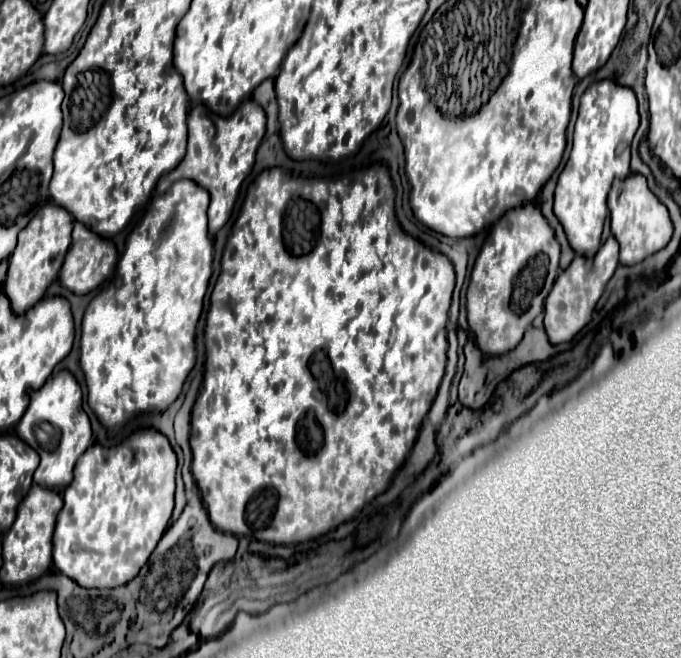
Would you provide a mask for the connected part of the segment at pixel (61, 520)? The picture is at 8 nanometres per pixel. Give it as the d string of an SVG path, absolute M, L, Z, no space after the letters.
M148 427L146 431L134 431L128 439L114 447L90 445L88 451L76 461L74 479L64 489L64 507L56 519L52 537L54 545L54 567L74 579L80 587L118 587L134 579L140 567L148 561L156 543L170 524L174 509L174 475L176 475L176 453L170 447L166 435Z

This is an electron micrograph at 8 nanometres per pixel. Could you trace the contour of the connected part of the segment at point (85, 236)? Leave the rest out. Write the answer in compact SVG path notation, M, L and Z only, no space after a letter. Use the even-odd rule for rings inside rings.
M74 223L72 245L70 245L64 265L60 269L60 283L76 295L86 295L111 278L116 261L118 261L118 255L116 255L116 248L112 245L112 241L100 239L100 235L92 235L92 231L88 231L88 227L84 227L84 223Z

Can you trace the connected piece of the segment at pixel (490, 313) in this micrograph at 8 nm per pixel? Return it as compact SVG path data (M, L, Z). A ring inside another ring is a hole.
M526 203L522 207L514 207L492 225L490 241L480 249L466 293L468 325L474 331L476 345L482 353L502 355L520 343L526 327L530 327L534 317L543 313L544 301L560 272L559 261L560 243L538 205Z

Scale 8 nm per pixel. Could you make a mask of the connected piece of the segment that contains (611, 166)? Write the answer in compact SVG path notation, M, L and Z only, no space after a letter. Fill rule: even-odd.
M602 79L584 91L574 127L574 147L554 191L554 213L578 255L590 259L600 247L600 235L608 215L606 197L614 179L625 179L631 171L631 143L638 123L638 101L630 87Z

